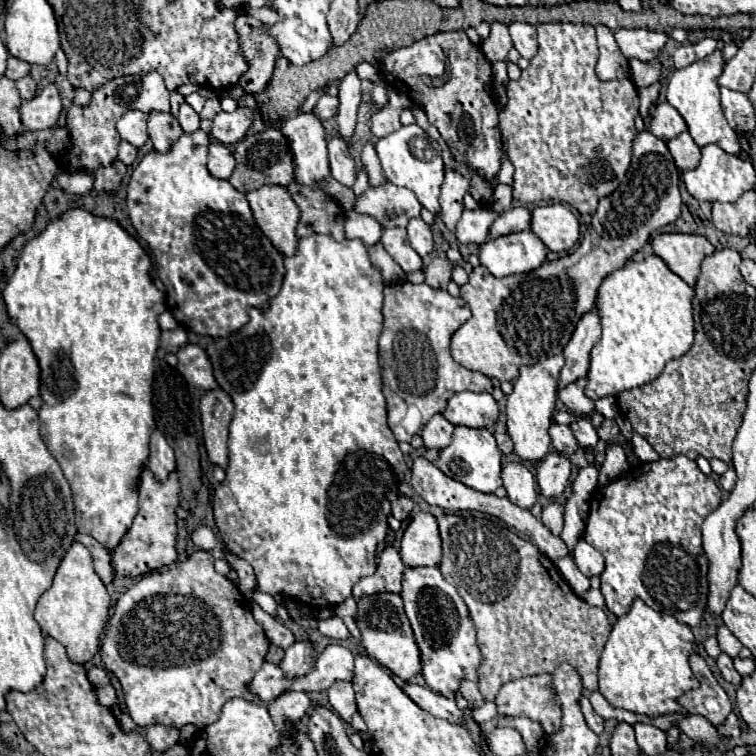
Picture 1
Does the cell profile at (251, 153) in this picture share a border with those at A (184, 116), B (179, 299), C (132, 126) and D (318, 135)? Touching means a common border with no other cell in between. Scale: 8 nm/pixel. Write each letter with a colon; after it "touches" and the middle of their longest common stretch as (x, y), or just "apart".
A: apart
B: touches (236, 188)
C: apart
D: touches (291, 150)

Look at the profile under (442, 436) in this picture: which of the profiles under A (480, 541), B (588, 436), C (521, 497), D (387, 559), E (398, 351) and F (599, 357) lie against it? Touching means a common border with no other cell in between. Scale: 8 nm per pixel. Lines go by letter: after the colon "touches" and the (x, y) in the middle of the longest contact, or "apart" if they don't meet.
A: apart
B: apart
C: apart
D: apart
E: touches (427, 422)
F: apart

